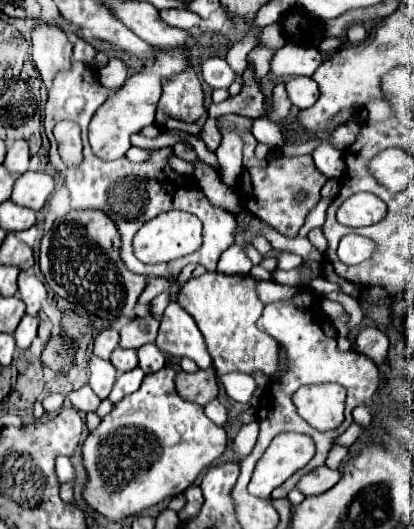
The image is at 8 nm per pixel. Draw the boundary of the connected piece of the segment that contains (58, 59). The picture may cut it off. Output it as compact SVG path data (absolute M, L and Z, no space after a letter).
M39 24L33 30L33 60L45 82L51 86L59 72L71 68L71 40L65 32L51 24Z

